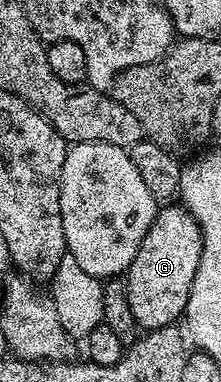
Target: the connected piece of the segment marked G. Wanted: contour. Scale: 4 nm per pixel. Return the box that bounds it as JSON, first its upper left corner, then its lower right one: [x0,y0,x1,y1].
[126,206,203,330]

